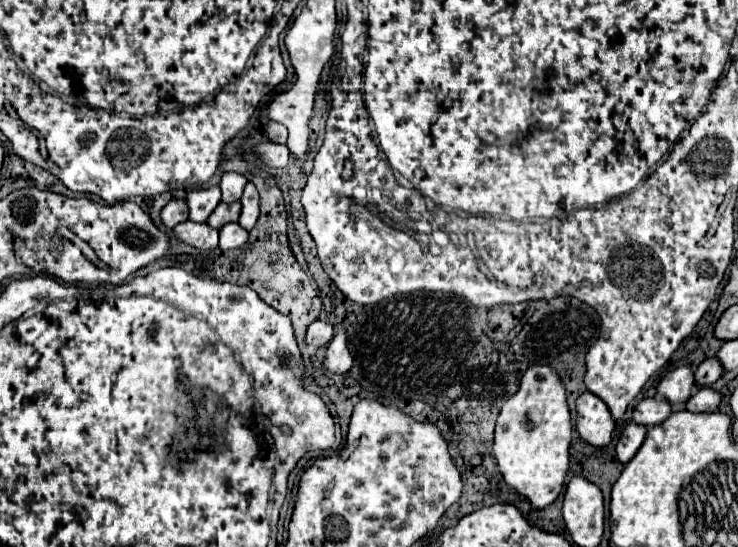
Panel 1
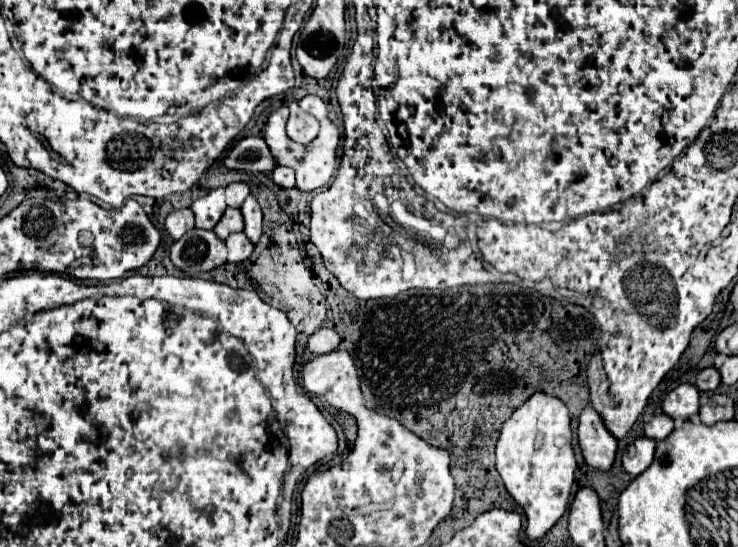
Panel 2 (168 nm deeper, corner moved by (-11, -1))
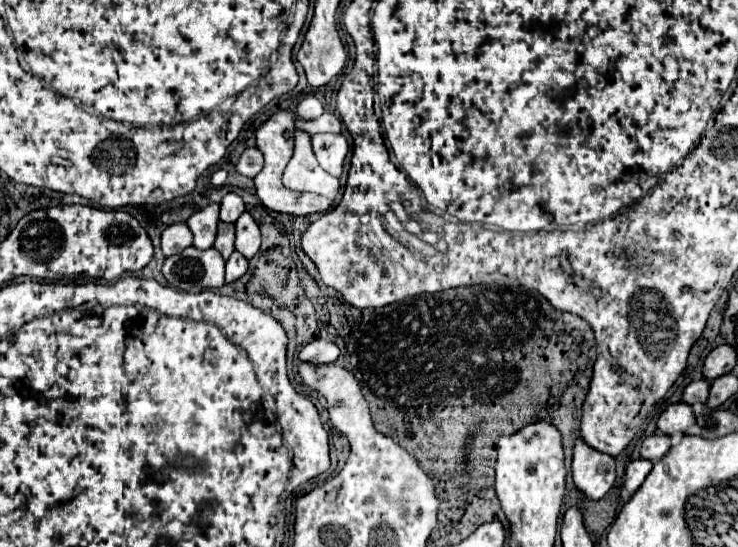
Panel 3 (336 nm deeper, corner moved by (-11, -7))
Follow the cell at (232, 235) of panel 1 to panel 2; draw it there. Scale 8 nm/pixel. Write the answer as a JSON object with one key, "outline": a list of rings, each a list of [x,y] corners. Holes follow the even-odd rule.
{"outline":[[[233,233],[227,239],[227,249],[229,249],[229,255],[227,255],[229,263],[243,263],[253,253],[253,245],[247,241],[247,237],[243,237],[243,233]]]}

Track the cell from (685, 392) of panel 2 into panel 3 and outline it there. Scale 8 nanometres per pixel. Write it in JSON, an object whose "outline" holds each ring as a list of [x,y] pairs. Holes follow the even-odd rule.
{"outline":[[[673,403],[661,413],[661,417],[657,421],[657,429],[661,433],[675,435],[675,433],[685,433],[693,423],[695,423],[695,415],[693,415],[691,405]]]}

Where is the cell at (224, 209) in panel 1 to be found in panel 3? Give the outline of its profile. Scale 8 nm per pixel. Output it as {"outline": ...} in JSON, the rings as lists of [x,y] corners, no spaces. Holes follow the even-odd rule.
{"outline":[[[219,223],[219,231],[217,231],[217,239],[213,245],[225,259],[229,259],[229,255],[235,251],[235,225],[233,223]]]}

